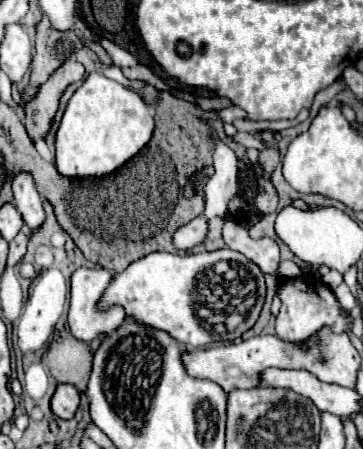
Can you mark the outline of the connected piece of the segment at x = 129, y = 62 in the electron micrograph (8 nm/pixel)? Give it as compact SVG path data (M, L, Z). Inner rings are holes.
M100 39L100 45L110 53L114 65L118 65L118 67L134 67L134 65L138 65L138 59L132 53L128 53L126 49L118 47L116 43L112 43L108 39Z

